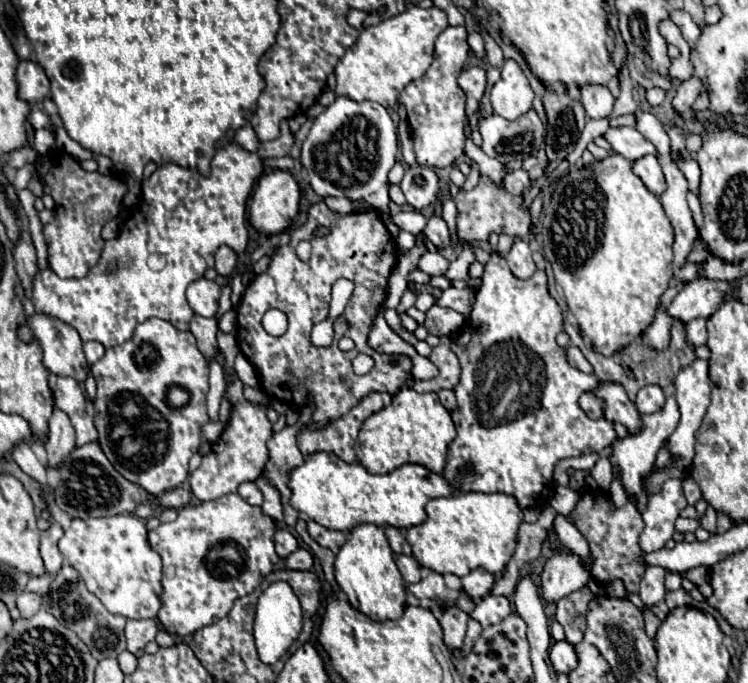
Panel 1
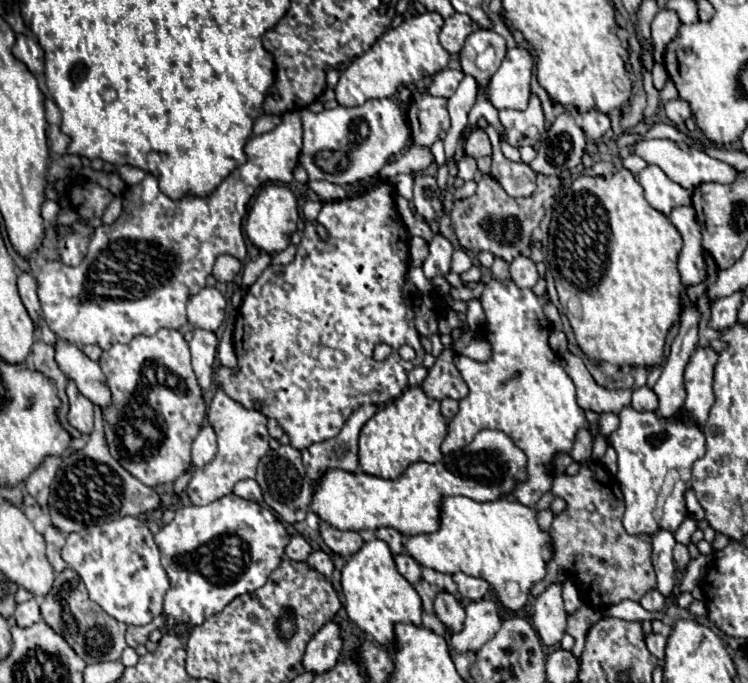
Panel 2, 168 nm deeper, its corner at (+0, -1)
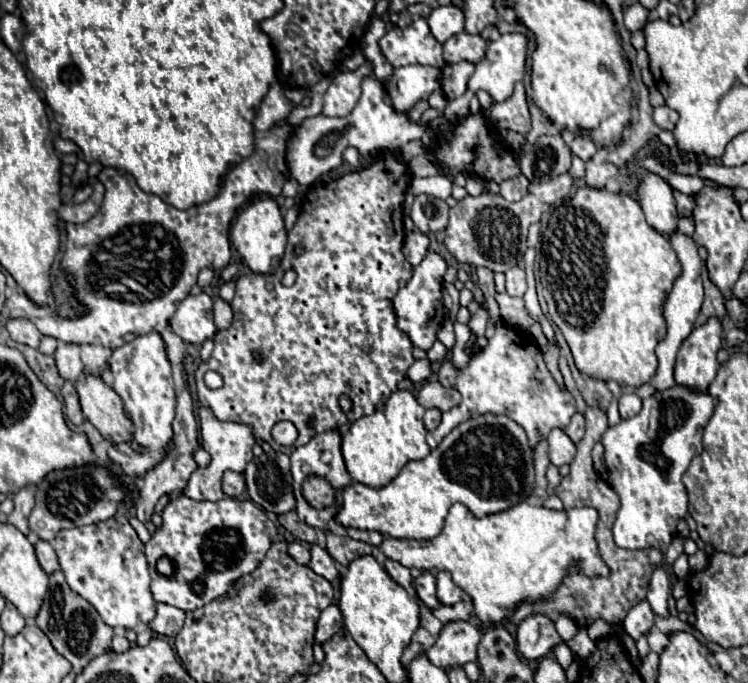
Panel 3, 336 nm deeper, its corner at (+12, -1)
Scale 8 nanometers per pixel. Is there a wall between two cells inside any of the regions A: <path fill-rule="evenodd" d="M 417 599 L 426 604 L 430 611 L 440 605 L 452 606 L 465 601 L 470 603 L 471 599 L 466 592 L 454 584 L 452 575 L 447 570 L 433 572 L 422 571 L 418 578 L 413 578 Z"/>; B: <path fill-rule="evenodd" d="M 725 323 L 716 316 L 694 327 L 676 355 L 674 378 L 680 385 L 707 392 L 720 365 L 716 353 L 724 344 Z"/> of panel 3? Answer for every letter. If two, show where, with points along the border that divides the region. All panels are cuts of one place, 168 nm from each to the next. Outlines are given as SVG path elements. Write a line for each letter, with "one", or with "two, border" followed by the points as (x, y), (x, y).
A: two, border (435, 574), (435, 596), (441, 604)
B: one

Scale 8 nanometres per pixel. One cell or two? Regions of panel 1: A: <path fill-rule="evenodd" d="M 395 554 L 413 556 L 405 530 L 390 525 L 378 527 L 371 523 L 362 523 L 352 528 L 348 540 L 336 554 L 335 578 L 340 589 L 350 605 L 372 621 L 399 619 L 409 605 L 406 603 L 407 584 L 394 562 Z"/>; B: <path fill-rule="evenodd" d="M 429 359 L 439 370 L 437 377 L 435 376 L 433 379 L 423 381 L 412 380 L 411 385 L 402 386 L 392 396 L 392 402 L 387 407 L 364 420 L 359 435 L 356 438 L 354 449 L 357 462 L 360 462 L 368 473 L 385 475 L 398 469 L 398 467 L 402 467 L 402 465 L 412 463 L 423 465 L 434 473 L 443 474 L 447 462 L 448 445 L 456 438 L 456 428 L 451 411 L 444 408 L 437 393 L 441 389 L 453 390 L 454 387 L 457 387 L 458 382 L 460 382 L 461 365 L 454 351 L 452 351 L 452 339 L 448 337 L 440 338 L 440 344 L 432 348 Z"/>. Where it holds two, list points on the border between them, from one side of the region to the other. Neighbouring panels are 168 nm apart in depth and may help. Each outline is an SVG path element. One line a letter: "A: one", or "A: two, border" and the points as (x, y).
A: two, border (383, 527), (383, 533), (394, 554)
B: two, border (411, 384), (420, 392), (431, 391), (436, 394)

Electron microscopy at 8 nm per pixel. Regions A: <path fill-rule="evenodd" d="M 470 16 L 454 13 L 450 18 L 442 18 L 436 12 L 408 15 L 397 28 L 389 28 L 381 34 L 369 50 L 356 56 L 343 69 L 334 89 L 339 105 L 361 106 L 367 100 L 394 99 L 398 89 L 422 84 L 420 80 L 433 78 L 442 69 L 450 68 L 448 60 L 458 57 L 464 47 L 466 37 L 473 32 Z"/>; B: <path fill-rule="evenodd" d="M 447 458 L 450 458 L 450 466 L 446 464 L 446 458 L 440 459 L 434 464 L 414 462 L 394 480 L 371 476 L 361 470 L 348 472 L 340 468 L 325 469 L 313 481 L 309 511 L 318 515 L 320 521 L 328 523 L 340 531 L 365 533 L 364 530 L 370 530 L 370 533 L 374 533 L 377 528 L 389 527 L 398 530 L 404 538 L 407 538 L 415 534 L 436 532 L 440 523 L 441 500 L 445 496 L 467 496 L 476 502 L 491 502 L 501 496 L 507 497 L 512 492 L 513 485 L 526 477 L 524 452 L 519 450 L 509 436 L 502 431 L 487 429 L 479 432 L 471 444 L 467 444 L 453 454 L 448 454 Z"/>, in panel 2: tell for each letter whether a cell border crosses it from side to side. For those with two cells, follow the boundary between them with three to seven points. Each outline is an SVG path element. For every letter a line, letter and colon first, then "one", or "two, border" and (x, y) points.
A: two, border (445, 19), (438, 32), (438, 41), (441, 47), (452, 57)
B: one

